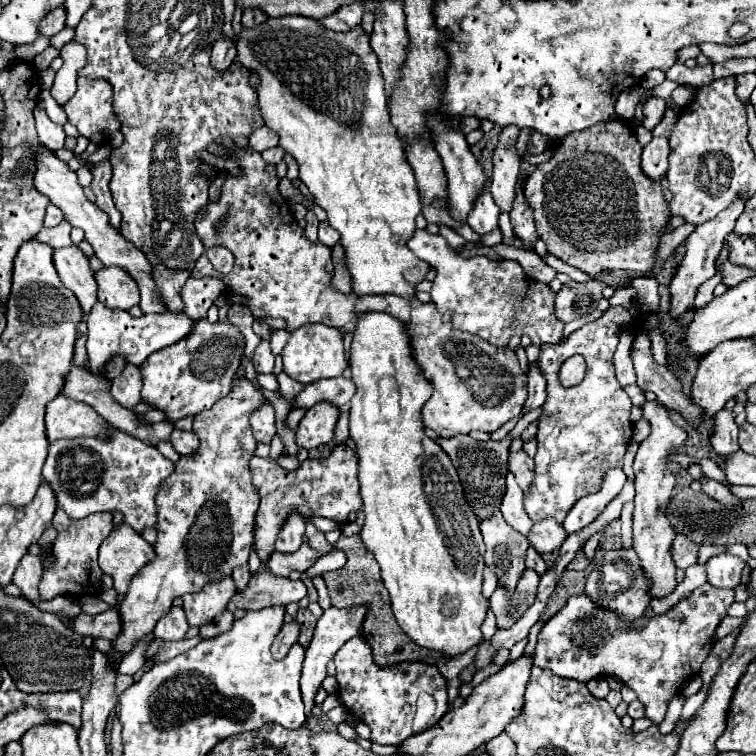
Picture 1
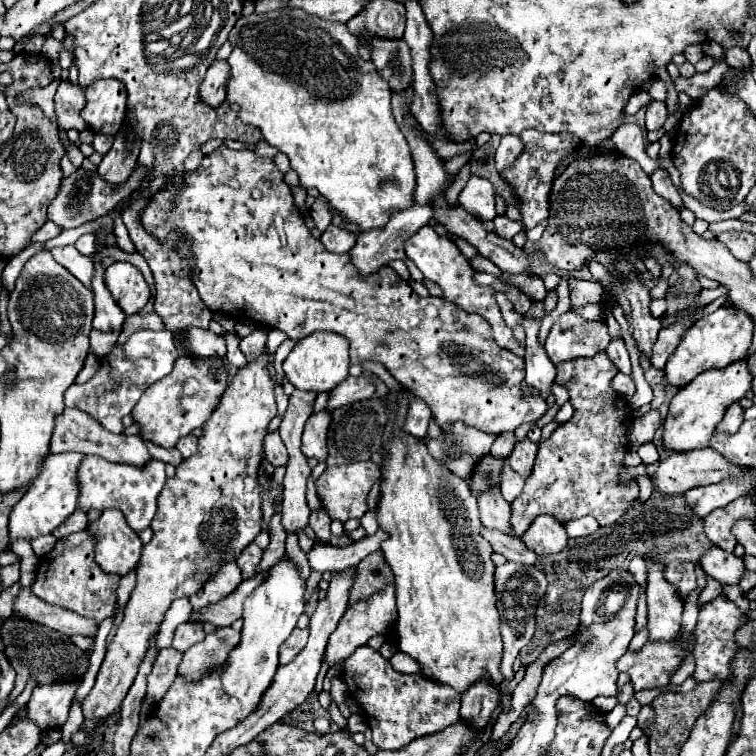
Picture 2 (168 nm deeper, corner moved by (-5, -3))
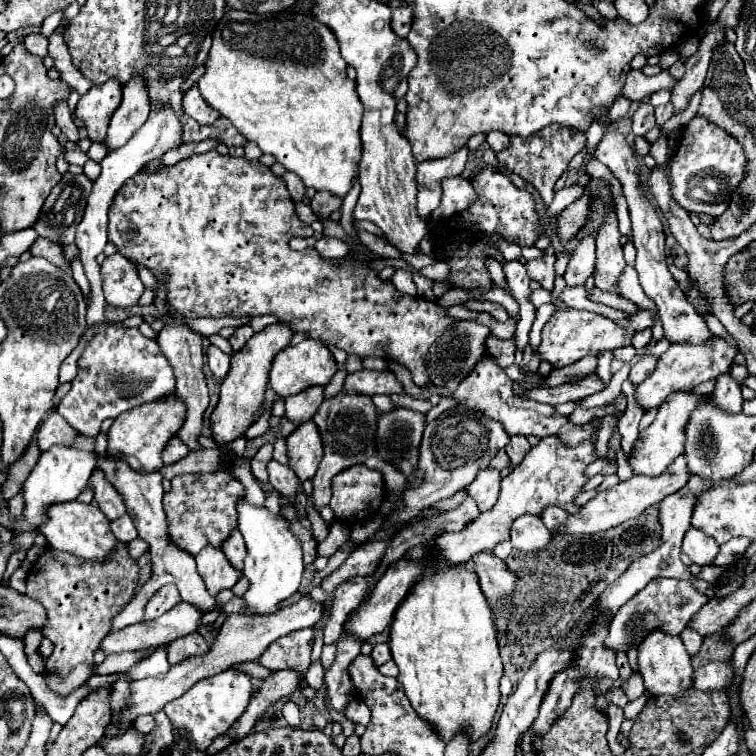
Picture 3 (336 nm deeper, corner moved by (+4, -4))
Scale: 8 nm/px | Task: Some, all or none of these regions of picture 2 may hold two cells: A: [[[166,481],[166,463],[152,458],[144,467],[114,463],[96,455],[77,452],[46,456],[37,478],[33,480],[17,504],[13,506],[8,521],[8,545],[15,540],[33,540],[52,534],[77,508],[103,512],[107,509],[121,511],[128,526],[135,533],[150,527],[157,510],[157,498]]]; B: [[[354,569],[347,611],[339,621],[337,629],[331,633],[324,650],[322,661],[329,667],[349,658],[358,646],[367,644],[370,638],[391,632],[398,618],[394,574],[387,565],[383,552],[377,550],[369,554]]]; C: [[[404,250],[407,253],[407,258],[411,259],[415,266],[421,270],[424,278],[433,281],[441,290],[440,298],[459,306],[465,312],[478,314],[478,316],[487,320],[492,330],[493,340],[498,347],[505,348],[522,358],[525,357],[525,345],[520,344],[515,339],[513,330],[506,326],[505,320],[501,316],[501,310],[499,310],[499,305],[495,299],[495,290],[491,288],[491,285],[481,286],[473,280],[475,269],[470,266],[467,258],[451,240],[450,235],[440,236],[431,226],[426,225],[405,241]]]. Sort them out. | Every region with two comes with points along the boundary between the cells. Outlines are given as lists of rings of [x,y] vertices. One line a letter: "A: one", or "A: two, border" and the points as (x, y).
A: two, border (82, 455), (76, 468), (76, 478), (79, 487), (77, 507)
B: two, border (393, 585), (389, 584), (366, 599), (348, 606)
C: one

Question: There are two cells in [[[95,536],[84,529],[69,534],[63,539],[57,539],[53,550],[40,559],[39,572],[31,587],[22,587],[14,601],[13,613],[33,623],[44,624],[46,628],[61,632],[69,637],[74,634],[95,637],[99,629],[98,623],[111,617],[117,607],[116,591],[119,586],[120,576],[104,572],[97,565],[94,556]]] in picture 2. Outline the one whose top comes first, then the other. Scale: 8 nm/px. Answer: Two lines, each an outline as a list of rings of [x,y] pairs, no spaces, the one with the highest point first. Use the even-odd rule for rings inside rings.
[[[84,529],[57,539],[53,550],[40,559],[39,572],[30,589],[41,600],[67,608],[83,617],[102,622],[111,617],[117,607],[116,591],[120,576],[104,572],[94,556],[95,536]]]
[[[22,587],[14,601],[13,613],[33,623],[44,624],[46,628],[61,632],[69,637],[74,634],[95,637],[99,629],[98,622],[86,618],[61,606],[48,604],[35,596],[30,587]]]

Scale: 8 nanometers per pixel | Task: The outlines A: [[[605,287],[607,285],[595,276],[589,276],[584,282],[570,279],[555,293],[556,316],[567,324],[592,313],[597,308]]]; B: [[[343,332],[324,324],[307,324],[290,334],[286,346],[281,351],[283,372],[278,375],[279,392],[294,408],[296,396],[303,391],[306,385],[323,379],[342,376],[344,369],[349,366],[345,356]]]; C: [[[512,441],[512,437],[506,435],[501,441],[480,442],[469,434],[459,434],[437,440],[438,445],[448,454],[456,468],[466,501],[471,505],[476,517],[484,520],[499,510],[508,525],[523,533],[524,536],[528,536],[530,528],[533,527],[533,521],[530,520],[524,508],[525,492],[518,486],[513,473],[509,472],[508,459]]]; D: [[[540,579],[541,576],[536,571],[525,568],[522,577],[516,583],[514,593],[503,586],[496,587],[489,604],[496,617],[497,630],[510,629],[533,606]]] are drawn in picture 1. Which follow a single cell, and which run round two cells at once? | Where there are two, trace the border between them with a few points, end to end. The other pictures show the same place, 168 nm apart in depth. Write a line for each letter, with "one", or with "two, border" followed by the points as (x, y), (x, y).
A: one
B: two, border (282, 372), (294, 379), (305, 385)
C: two, border (509, 472), (504, 477), (505, 489), (500, 498), (499, 509)
D: one

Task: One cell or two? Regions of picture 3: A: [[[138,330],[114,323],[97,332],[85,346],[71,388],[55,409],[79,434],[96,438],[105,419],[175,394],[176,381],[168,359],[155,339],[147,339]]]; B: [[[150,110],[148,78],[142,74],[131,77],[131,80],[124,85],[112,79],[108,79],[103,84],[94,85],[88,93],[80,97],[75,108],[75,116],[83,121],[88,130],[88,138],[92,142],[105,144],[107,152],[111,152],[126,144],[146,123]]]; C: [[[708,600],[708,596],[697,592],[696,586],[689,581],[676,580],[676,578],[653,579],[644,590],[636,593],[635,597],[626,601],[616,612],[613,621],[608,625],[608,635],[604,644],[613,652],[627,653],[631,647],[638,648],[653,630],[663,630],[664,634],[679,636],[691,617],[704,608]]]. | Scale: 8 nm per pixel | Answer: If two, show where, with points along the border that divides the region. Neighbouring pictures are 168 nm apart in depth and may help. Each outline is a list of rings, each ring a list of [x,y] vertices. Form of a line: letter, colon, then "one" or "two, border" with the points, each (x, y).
A: one
B: two, border (123, 85), (119, 104), (108, 121), (104, 136), (105, 143)
C: one

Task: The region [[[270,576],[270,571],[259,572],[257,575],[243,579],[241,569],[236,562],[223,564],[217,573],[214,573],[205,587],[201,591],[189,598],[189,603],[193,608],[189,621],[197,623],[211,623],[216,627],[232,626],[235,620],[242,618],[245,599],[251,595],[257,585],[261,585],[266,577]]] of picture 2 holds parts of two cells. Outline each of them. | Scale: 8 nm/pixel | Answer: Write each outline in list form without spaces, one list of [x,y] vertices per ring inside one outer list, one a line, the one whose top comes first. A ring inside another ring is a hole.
[[[236,562],[223,564],[217,573],[214,573],[201,591],[189,598],[193,611],[201,612],[211,604],[224,600],[231,592],[238,588],[243,581],[241,569]]]
[[[270,571],[259,572],[257,575],[244,579],[242,584],[224,600],[216,604],[211,604],[208,608],[201,610],[201,612],[193,612],[189,621],[197,623],[211,623],[216,627],[232,626],[235,620],[242,618],[245,599],[251,595],[257,585],[261,585],[266,577],[270,576]]]

